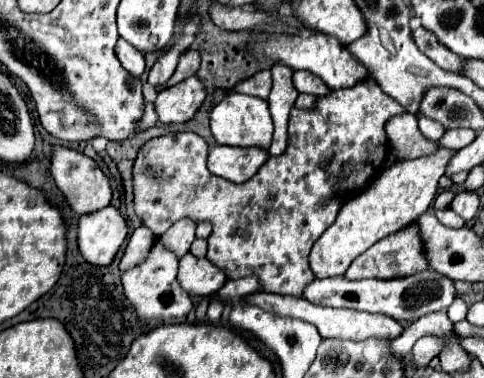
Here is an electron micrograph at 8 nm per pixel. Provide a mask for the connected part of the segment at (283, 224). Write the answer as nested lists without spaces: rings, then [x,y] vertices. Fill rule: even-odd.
[[[372,78],[356,84],[354,88],[332,90],[328,98],[324,96],[318,100],[320,104],[310,112],[292,108],[286,152],[278,158],[268,158],[258,174],[242,184],[232,184],[210,174],[210,170],[206,168],[208,144],[204,142],[204,138],[192,132],[166,134],[146,142],[140,148],[134,164],[134,210],[138,218],[156,238],[164,234],[164,224],[174,224],[184,216],[192,218],[194,222],[208,220],[212,222],[214,230],[208,238],[206,258],[222,268],[230,280],[256,274],[260,276],[266,292],[302,296],[302,290],[316,278],[308,266],[310,248],[322,236],[322,232],[334,224],[340,210],[338,194],[354,194],[360,188],[368,188],[368,184],[376,176],[380,176],[388,156],[388,136],[384,132],[384,124],[392,116],[406,112],[404,106],[384,94]],[[366,156],[370,158],[370,162],[364,162]]]

